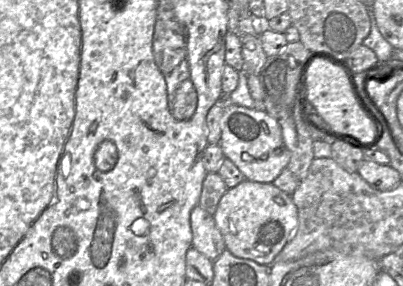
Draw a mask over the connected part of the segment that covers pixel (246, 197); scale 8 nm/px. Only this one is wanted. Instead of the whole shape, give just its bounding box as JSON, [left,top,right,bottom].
[213,179,298,265]

